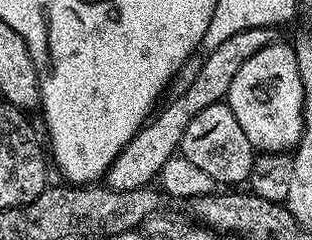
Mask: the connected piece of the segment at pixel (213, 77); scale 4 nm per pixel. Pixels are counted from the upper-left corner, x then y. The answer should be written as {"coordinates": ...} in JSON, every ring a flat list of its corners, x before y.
{"coordinates":[[269,26,248,28,244,32,236,32,236,36,228,36,228,40,220,44,220,48,209,51,203,57,200,72,189,86,188,92,184,92,184,96,170,98,167,106,162,111,159,109,139,130,138,135,112,160,104,175,105,185,113,190,142,190,149,182,153,183,160,168,164,168,166,161,175,157,176,151,181,147,188,124,192,124,192,120,200,116,204,108,223,101,229,95,232,80,236,80,236,72,240,72,244,60,252,60,256,52,270,46,275,40,275,31]]}

